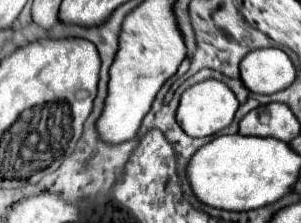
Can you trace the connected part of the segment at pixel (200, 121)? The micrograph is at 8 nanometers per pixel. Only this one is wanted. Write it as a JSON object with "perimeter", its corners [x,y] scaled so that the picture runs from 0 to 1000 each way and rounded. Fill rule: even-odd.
{"perimeter":[[[694,354],[694,363],[654,372],[648,390],[628,390],[601,426],[601,453],[595,453],[581,534],[588,534],[595,570],[628,614],[694,614],[694,605],[714,605],[714,596],[741,587],[774,543],[774,516],[781,516],[787,480],[794,480],[794,453],[781,444],[774,408],[748,372],[714,363],[714,354]]]}

